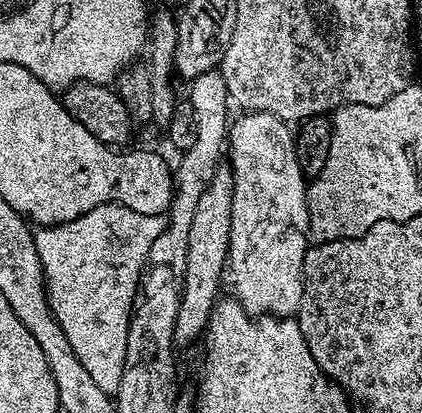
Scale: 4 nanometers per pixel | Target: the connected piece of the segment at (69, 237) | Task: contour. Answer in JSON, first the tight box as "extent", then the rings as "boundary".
{"extent":[34,203,166,396],"boundary":[[[105,203],[76,221],[60,223],[57,227],[43,227],[34,231],[34,245],[40,257],[42,275],[46,279],[46,296],[52,313],[68,337],[68,345],[80,357],[80,365],[88,369],[88,377],[108,396],[120,389],[120,373],[124,373],[124,349],[128,345],[128,321],[134,300],[134,287],[146,264],[152,241],[160,237],[166,227],[161,215],[136,213],[121,203]]]}

